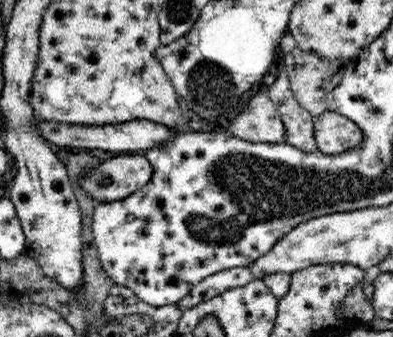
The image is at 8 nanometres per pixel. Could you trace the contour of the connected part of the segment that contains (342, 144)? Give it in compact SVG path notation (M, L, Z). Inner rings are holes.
M329 110L314 118L314 132L318 151L326 155L357 149L363 141L363 132L354 121Z

